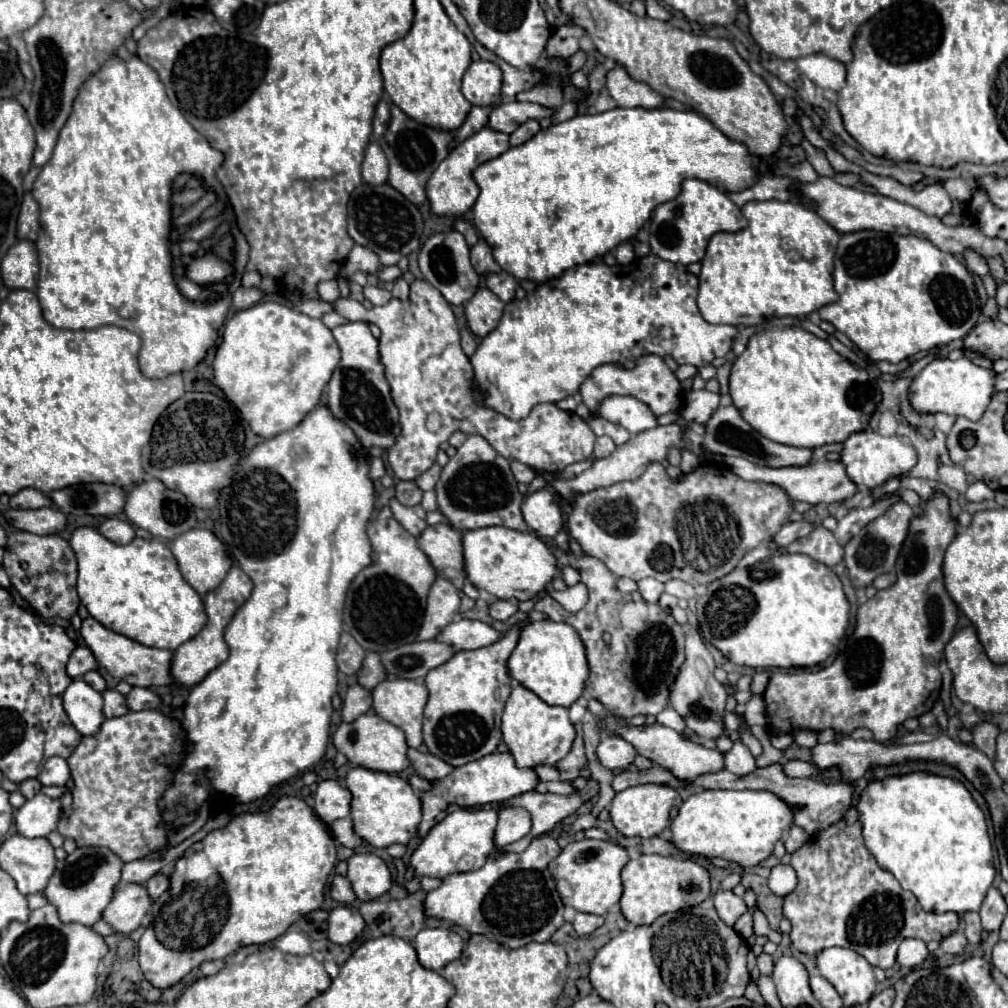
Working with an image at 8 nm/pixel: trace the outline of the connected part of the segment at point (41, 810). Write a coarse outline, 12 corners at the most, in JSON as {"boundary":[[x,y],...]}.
{"boundary":[[35,794],[15,812],[21,836],[57,828],[61,800]]}

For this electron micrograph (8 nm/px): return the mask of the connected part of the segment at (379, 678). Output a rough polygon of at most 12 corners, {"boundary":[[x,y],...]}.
{"boundary":[[369,652],[357,680],[373,690],[387,678],[379,654]]}

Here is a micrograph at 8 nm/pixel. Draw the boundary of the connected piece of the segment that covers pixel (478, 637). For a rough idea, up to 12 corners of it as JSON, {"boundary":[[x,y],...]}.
{"boundary":[[481,620],[451,622],[437,640],[455,650],[491,646],[501,638]]}

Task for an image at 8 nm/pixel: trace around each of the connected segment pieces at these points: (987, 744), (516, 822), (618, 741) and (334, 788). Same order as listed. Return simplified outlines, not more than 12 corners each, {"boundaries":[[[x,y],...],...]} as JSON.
{"boundaries":[[[993,722],[973,726],[973,744],[995,760],[999,726]],[[503,808],[495,846],[521,840],[531,830],[525,808]],[[607,736],[597,748],[605,768],[625,770],[637,750],[623,738]],[[339,780],[315,790],[315,812],[331,824],[349,816],[353,796]]]}

